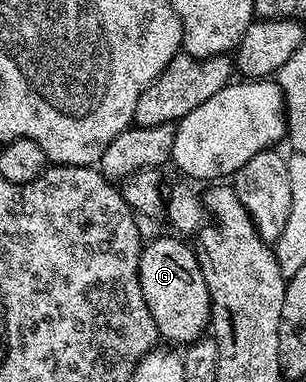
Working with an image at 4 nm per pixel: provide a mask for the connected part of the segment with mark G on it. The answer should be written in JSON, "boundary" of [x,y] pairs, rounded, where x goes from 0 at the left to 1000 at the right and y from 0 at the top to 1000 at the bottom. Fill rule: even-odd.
{"boundary":[[[516,620],[471,644],[454,675],[454,733],[474,798],[500,819],[523,880],[559,898],[608,903],[667,885],[690,843],[690,780],[670,746],[647,665],[595,636],[595,623]]]}

